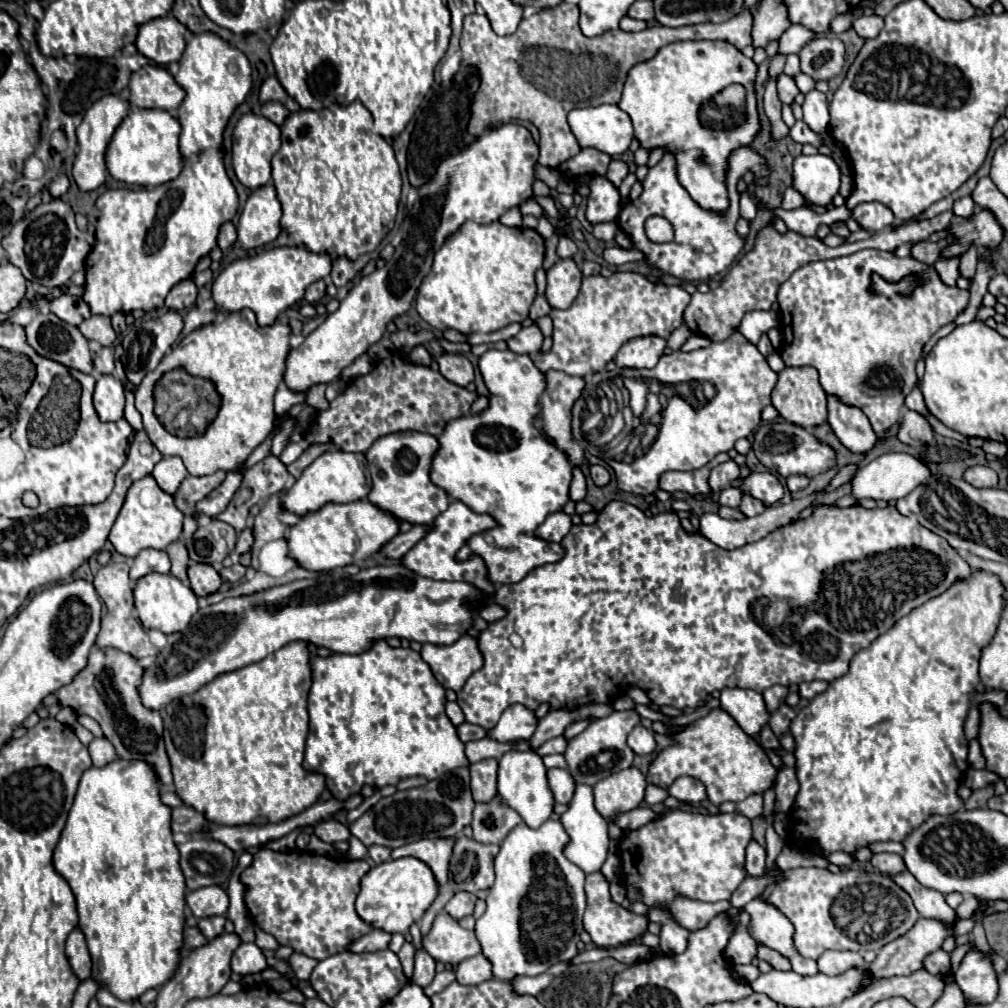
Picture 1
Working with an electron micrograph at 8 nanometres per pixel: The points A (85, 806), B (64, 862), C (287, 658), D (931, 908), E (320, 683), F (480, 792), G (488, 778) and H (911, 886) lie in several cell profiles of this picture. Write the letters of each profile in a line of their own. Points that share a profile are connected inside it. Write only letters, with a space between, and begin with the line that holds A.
A B
C
D H
E
F G

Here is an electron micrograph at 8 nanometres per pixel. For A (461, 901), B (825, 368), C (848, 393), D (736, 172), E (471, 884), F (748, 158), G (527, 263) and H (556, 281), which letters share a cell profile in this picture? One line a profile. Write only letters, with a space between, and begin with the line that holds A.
A
B C
D F
E
G
H

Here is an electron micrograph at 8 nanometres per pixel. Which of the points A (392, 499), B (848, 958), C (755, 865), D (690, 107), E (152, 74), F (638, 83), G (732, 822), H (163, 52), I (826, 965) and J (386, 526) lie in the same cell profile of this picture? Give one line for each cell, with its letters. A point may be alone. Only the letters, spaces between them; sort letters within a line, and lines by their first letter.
A
B I
C
D F
E
G
H
J

